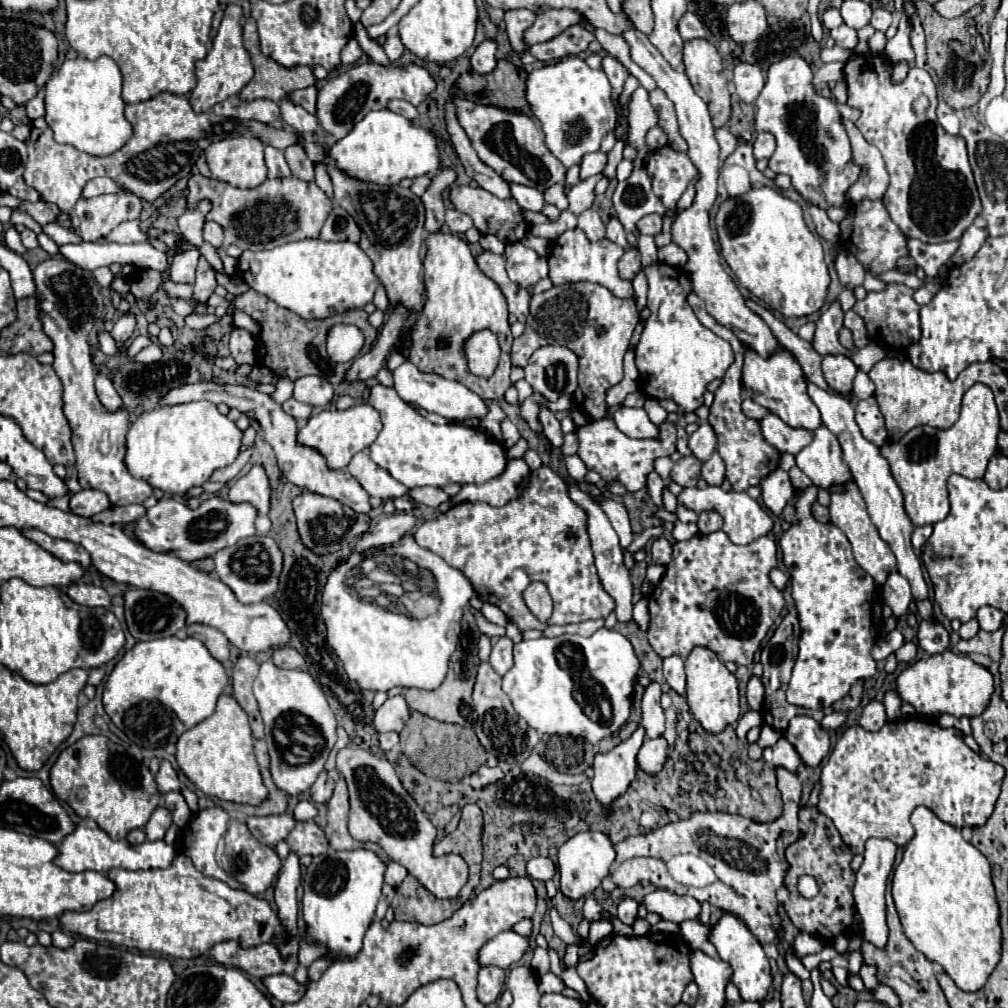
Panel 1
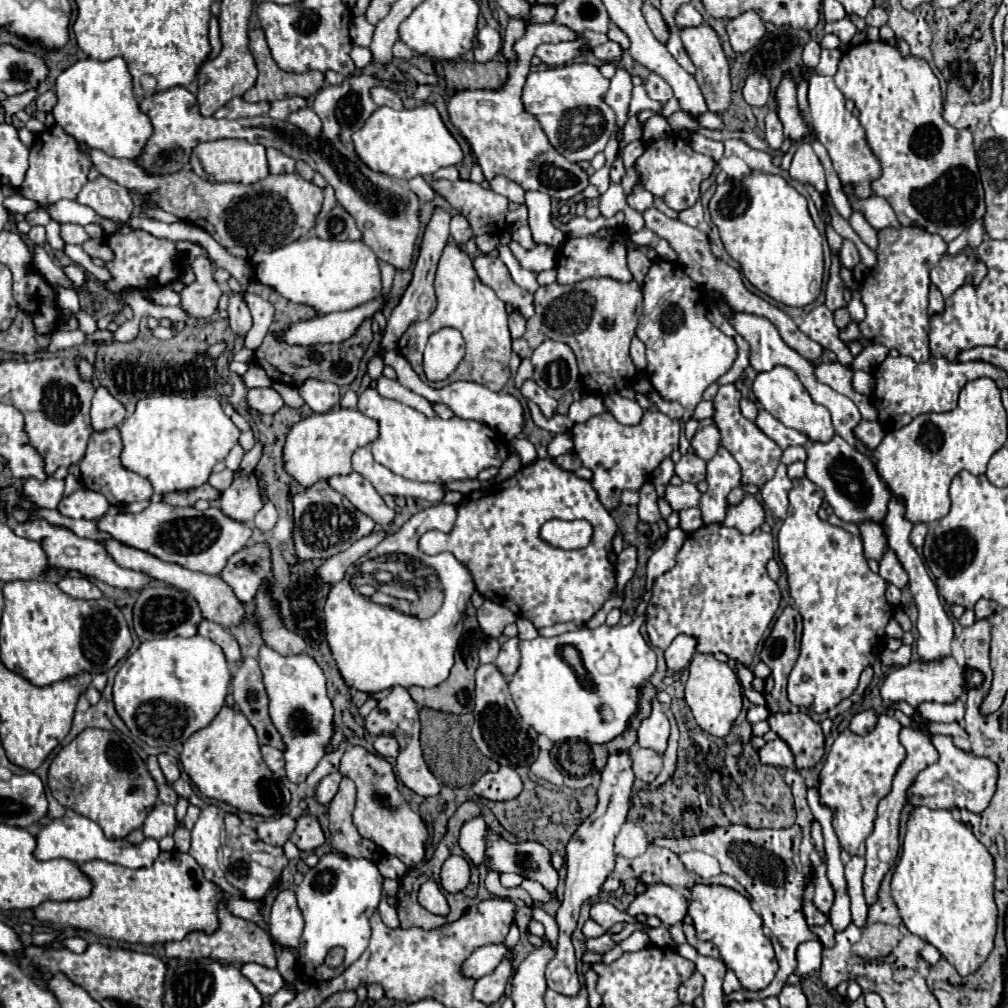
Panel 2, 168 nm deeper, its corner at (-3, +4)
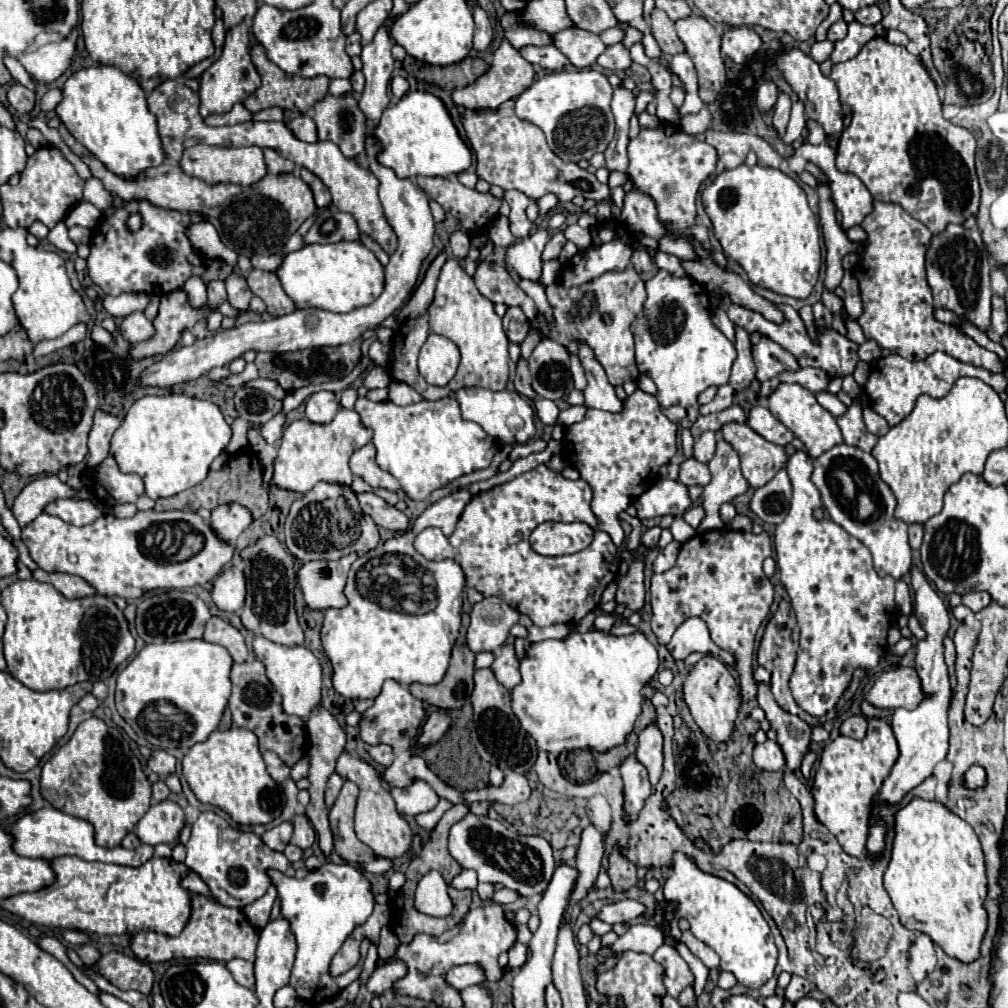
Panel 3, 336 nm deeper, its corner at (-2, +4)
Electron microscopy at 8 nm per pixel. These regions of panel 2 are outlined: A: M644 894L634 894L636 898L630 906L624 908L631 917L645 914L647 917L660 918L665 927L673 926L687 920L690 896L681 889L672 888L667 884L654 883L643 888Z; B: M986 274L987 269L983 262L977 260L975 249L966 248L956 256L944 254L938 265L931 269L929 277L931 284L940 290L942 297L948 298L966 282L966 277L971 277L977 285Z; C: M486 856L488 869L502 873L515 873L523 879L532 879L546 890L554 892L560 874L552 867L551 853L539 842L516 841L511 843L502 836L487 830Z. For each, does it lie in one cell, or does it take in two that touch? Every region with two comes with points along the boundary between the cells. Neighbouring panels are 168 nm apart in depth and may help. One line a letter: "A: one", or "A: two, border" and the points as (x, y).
A: one
B: one
C: one

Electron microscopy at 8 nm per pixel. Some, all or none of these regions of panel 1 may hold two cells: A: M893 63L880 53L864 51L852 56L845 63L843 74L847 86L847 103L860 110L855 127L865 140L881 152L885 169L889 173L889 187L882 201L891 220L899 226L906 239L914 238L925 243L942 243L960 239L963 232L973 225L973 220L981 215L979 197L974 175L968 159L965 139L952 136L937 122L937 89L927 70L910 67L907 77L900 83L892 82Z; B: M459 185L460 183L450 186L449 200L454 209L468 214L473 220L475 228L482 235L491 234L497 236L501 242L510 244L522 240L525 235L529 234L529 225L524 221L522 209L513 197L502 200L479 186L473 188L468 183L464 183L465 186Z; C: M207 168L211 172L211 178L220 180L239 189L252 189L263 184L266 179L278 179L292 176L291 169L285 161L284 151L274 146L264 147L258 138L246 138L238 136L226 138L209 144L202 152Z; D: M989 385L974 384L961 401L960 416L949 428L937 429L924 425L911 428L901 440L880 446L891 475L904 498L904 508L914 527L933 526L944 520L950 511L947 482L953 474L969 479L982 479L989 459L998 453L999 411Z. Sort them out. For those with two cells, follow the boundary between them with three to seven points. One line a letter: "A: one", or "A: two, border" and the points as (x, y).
A: one
B: one
C: two, border (264, 147), (263, 158), (268, 178)
D: one

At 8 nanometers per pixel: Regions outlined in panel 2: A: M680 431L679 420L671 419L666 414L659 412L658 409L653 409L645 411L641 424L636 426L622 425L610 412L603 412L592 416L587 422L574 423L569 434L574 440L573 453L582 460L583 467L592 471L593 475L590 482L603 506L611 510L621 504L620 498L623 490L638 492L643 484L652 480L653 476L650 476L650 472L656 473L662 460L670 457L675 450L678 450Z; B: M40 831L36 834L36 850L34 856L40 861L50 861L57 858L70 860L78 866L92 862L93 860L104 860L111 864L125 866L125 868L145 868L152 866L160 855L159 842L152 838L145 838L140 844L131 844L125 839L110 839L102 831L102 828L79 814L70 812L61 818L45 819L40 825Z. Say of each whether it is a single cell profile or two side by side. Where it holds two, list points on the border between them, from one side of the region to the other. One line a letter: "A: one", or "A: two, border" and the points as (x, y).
A: one
B: one

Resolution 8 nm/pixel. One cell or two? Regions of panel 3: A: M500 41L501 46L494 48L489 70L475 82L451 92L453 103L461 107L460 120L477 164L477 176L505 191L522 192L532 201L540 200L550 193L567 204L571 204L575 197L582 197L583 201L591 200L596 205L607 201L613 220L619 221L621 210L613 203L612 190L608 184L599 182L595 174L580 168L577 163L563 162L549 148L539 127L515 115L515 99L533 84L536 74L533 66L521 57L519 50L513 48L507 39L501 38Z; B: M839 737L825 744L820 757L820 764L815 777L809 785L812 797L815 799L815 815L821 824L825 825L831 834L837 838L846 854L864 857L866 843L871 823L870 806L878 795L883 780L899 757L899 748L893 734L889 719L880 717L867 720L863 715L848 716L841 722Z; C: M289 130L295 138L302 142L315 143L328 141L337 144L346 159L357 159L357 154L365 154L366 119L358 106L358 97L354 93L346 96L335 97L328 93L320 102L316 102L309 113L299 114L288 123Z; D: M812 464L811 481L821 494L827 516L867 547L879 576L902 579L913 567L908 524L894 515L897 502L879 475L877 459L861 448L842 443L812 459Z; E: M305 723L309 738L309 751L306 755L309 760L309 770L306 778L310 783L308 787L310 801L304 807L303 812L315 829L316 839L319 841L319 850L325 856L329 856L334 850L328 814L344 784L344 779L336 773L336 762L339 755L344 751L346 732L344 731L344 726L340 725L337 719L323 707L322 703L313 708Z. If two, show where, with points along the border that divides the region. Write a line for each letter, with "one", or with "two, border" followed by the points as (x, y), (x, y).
A: two, border (514, 99), (505, 101), (495, 110), (487, 108), (461, 108)
B: two, border (868, 720), (865, 735), (861, 739), (840, 735)
C: two, border (309, 113), (315, 124), (318, 140)
D: one
E: two, border (335, 773), (326, 782), (323, 792), (323, 800), (328, 809)

